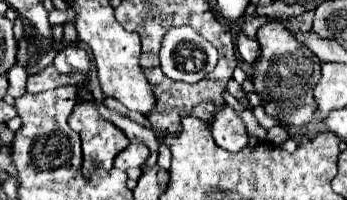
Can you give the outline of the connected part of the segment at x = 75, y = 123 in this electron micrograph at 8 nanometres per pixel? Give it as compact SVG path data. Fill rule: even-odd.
M77 104L73 114L69 116L69 126L81 134L81 172L85 177L89 177L102 163L106 172L111 170L115 156L129 144L125 132L121 132L109 120L101 118L93 104Z

